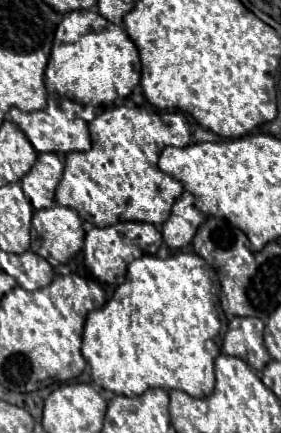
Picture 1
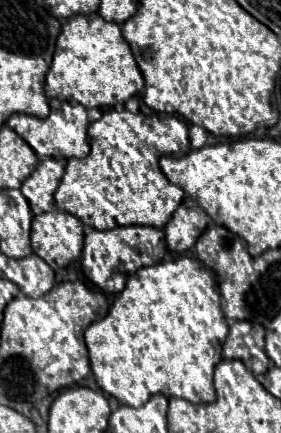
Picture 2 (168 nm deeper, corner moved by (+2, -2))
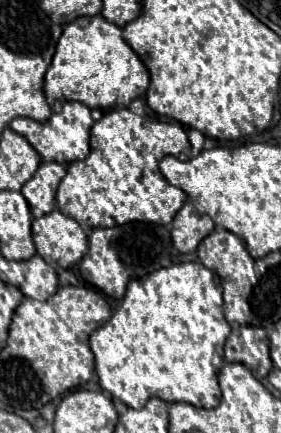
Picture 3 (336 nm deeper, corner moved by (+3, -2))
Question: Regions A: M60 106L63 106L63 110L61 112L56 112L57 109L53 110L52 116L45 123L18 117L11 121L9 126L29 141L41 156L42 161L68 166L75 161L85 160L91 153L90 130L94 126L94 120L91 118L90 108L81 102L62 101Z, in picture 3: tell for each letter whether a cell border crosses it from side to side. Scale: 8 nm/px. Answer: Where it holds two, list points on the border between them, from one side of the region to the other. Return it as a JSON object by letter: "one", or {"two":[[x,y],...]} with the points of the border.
{"A":"one"}

